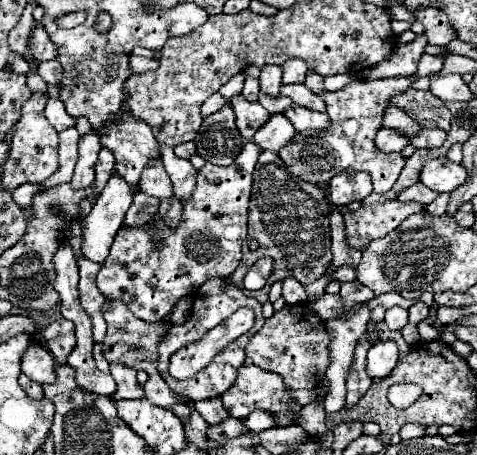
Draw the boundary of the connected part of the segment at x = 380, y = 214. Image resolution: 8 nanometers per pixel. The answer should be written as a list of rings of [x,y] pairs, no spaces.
[[[385,201],[377,207],[361,207],[359,211],[345,213],[345,231],[347,237],[357,241],[359,245],[351,245],[355,249],[363,249],[363,243],[371,239],[385,237],[395,227],[399,227],[409,215],[423,211],[423,205],[417,201],[401,203],[401,201]]]

